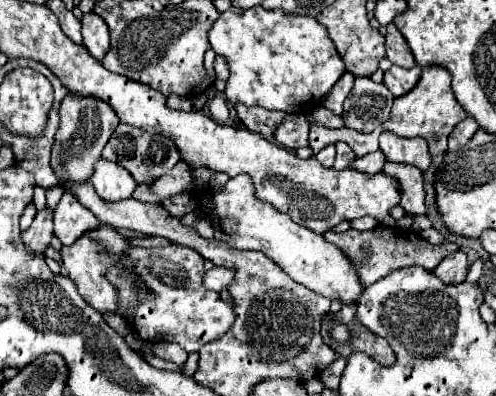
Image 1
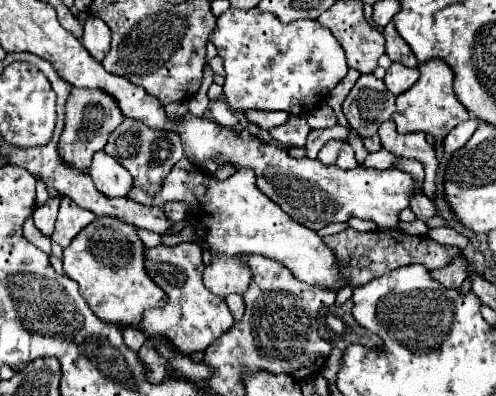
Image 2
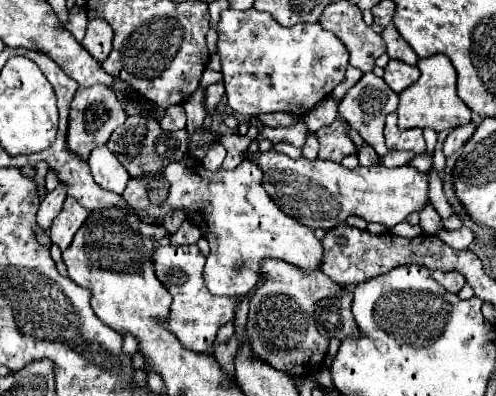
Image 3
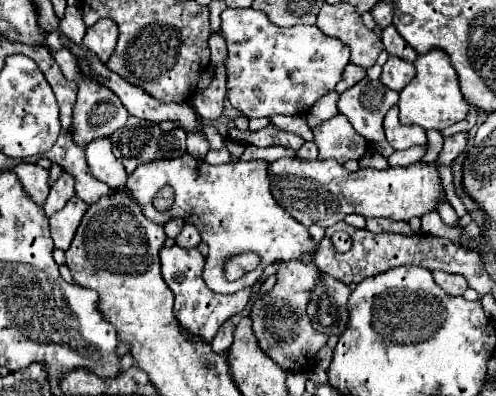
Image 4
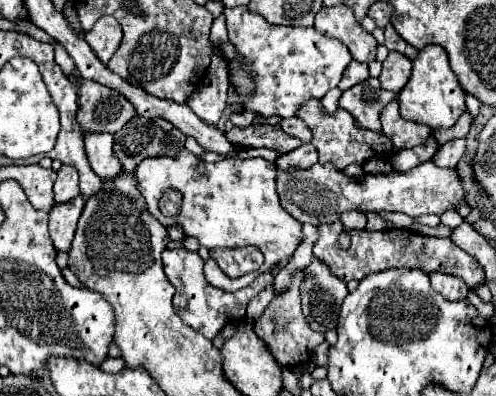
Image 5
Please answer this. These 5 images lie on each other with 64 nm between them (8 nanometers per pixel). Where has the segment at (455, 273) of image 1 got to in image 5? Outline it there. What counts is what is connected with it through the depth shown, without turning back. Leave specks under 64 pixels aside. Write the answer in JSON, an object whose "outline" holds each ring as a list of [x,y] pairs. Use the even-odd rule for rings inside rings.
{"outline":[[[432,272],[430,274],[430,284],[446,300],[458,302],[458,300],[466,300],[466,296],[468,296],[468,286],[464,284],[464,280],[456,278],[456,276],[448,276],[448,274],[442,274],[442,272]]]}

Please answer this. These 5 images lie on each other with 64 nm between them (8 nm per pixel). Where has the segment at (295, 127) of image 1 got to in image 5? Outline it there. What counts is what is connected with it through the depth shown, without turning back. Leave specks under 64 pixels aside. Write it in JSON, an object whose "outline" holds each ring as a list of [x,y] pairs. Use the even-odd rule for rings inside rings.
{"outline":[[[250,124],[246,128],[234,126],[226,136],[232,144],[244,148],[270,148],[278,154],[288,154],[302,144],[298,138],[286,134],[280,126],[272,124]]]}

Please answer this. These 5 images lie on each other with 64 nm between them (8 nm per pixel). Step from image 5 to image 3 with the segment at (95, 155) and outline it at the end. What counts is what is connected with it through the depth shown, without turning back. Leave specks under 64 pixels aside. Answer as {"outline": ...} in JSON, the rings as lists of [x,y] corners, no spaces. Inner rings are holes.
{"outline":[[[96,146],[88,156],[88,164],[90,164],[96,184],[100,184],[102,188],[112,190],[116,194],[124,192],[130,176],[126,172],[126,168],[116,160],[116,156],[112,156],[108,146]]]}

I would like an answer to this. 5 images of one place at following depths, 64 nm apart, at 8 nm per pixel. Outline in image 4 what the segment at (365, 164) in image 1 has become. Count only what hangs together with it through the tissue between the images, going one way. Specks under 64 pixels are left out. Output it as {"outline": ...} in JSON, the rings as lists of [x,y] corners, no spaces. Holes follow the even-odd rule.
{"outline":[[[428,144],[424,146],[412,146],[408,150],[402,150],[402,152],[394,152],[388,156],[388,164],[390,166],[410,166],[410,164],[416,164],[424,158],[428,150]]]}

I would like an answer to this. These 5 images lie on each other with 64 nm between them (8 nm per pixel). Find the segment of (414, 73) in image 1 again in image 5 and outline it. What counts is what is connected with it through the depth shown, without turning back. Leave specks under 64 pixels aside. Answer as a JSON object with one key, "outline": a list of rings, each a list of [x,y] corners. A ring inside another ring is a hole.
{"outline":[[[390,52],[382,64],[382,72],[378,80],[386,90],[400,92],[406,86],[410,72],[412,72],[412,60],[402,56],[400,52]]]}

